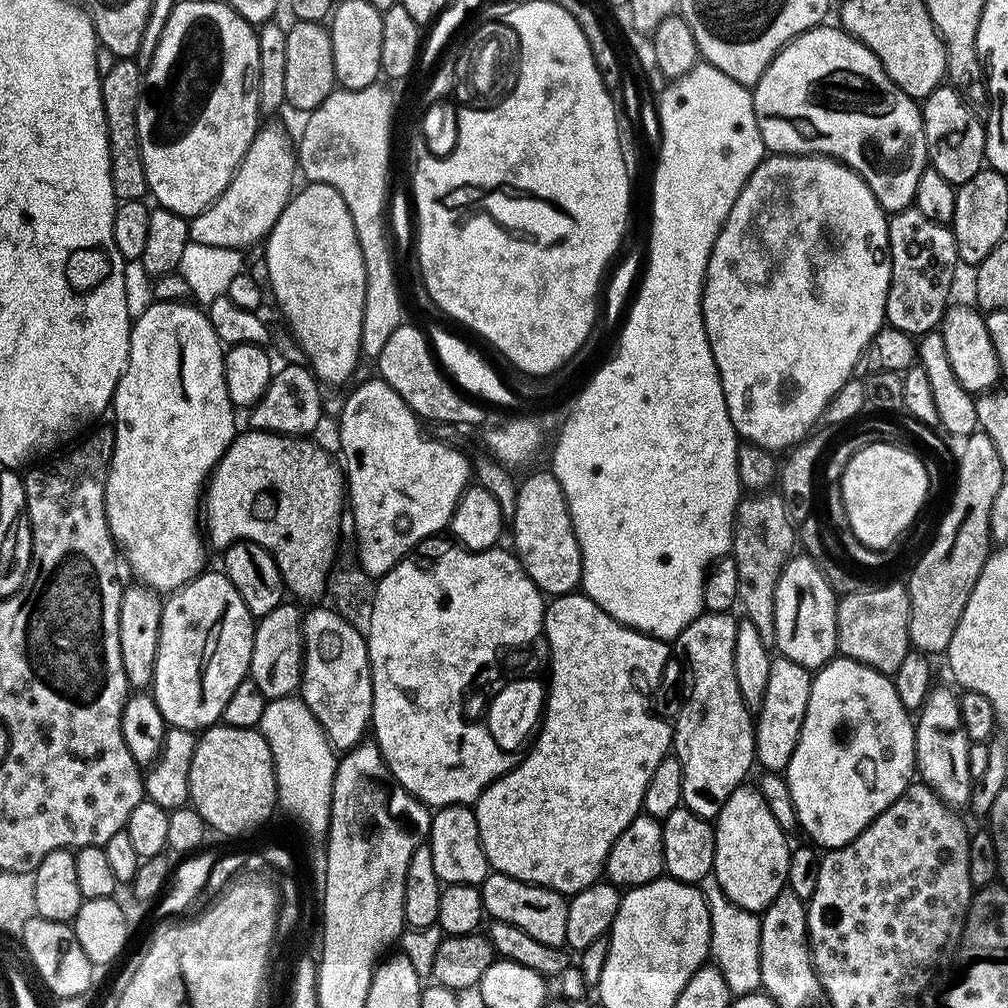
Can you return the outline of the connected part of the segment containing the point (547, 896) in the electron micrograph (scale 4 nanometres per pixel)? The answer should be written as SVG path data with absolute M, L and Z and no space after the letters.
M489 871L488 877L478 887L482 906L492 920L510 922L510 926L518 926L518 930L530 934L530 938L544 943L545 946L565 947L568 900L563 892L522 882L518 878L510 878L506 874L494 871Z

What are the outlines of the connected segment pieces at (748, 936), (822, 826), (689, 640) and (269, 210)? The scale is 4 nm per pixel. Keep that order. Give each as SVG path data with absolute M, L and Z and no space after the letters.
M715 873L706 875L698 885L710 910L711 946L709 953L723 974L733 997L748 996L761 984L761 924L757 913L744 910L726 898Z
M829 660L813 675L800 741L786 769L797 825L805 828L821 844L821 849L846 846L878 814L907 793L916 775L916 726L910 712L899 701L893 681L857 660Z
M705 611L682 634L676 637L674 648L684 655L684 668L688 671L688 697L674 719L672 742L674 755L682 766L682 804L703 820L711 821L726 806L726 798L745 783L756 758L756 725L753 713L738 690L738 678L734 674L734 636L737 617L727 612Z
M265 123L257 131L256 137L250 142L242 162L236 167L236 172L232 175L232 180L226 186L223 194L213 204L209 204L206 211L188 220L189 241L207 246L245 250L244 248L250 247L251 244L258 243L257 245L259 245L272 231L273 226L282 214L282 210L287 206L290 197L293 195L292 175L297 175L298 165L293 141L288 141L287 134L278 125L267 124Z

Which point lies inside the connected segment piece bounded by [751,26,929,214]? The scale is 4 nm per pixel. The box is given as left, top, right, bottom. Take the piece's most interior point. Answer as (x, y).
(825, 93)

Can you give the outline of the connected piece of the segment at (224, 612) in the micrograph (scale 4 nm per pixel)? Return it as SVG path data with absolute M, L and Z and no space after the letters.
M220 570L201 572L190 583L171 593L163 601L163 605L162 626L158 634L158 658L154 658L150 695L156 701L165 725L199 733L205 728L211 728L223 717L226 702L230 702L230 694L238 690L241 682L249 679L256 620L246 602L242 602L242 594L238 594L230 578Z

